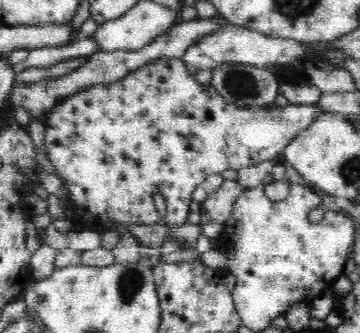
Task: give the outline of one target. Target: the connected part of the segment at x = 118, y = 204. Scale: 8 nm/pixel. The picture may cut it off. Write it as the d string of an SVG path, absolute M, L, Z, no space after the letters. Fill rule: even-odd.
M163 58L157 60L151 65L131 72L116 83L108 85L94 85L92 89L81 92L62 104L59 104L55 111L46 119L44 128L40 135L42 147L46 151L48 160L55 167L56 175L62 180L67 190L67 198L70 201L70 211L75 214L73 225L82 226L91 229L94 225L104 224L114 226L120 233L126 233L128 225L152 225L163 219L168 227L176 227L184 225L190 214L190 202L192 201L192 193L196 187L204 181L209 174L221 174L226 170L240 170L244 167L256 165L262 161L280 160L283 147L292 139L300 130L303 130L312 120L314 116L321 114L320 110L316 110L314 105L295 105L289 104L286 107L276 107L272 105L268 108L238 108L226 102L214 89L212 85L201 84L195 77L194 72L184 66L184 62L180 58ZM154 195L162 195L164 197L164 205L166 205L166 213L164 216L158 214L156 205L154 204Z

